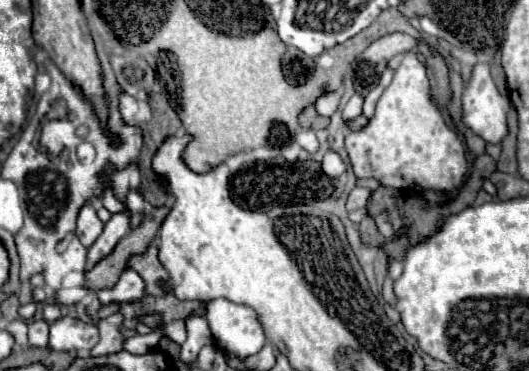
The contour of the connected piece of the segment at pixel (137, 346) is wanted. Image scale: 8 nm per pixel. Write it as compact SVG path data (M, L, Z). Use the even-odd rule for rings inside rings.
M149 333L149 335L133 335L133 337L127 337L125 349L129 353L133 353L133 355L143 355L149 349L153 349L159 343L161 337L163 337L163 333Z

